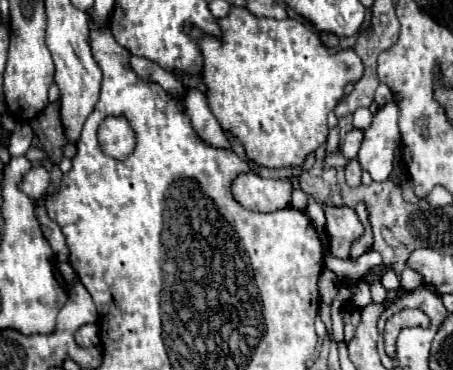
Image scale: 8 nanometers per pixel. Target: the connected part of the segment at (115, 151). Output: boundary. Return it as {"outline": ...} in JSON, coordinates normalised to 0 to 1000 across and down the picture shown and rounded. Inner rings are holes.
{"outline":[[[234,316],[216,349],[216,381],[238,424],[274,430],[300,397],[300,365],[278,316]]]}

